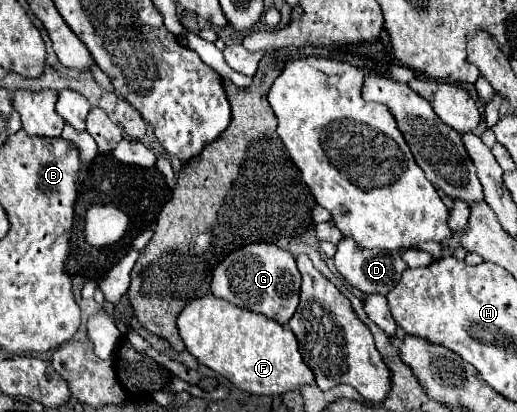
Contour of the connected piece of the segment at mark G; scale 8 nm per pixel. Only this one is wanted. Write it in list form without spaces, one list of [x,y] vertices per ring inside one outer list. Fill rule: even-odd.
[[[267,242],[247,244],[241,250],[229,254],[221,264],[215,266],[211,280],[211,292],[217,298],[251,312],[259,312],[279,324],[287,324],[295,314],[299,304],[299,286],[301,274],[293,254]]]

